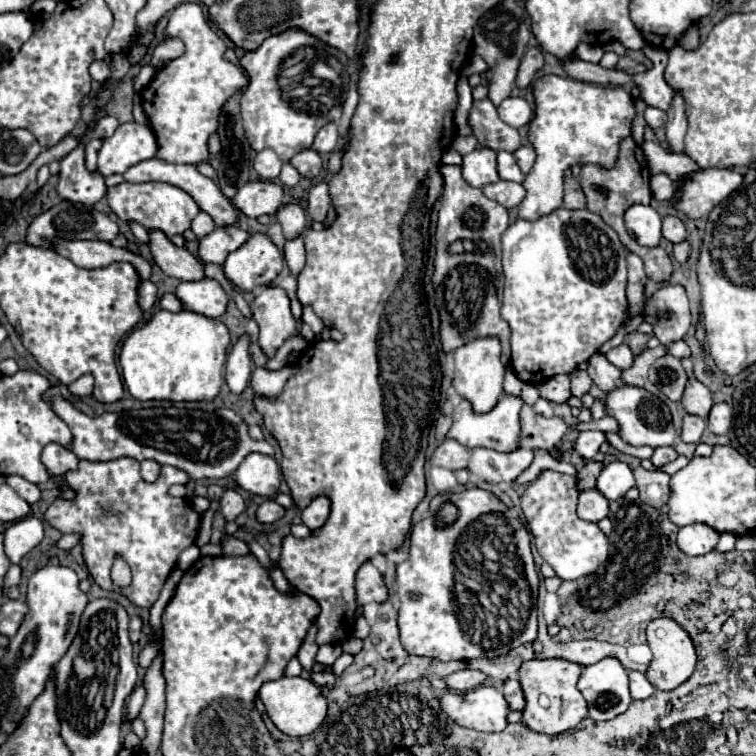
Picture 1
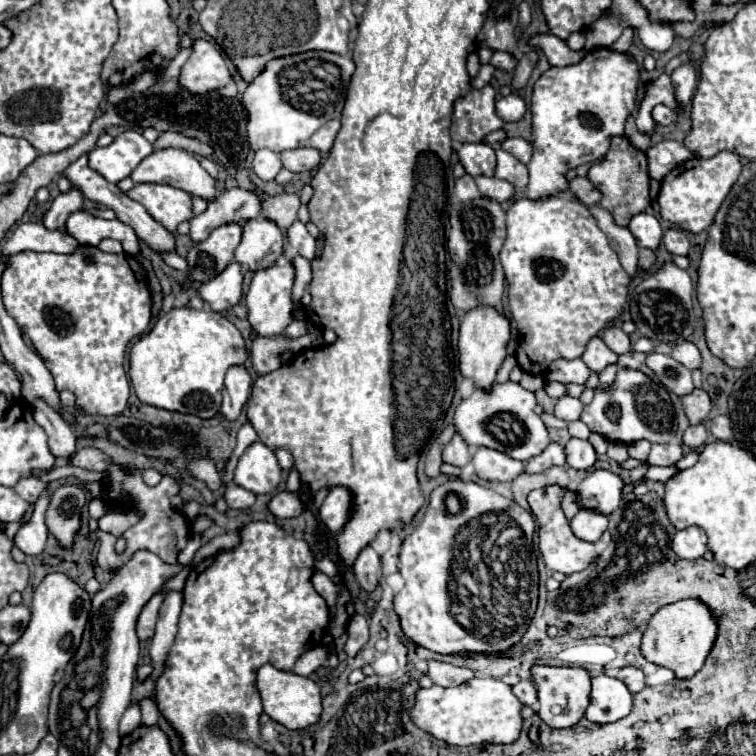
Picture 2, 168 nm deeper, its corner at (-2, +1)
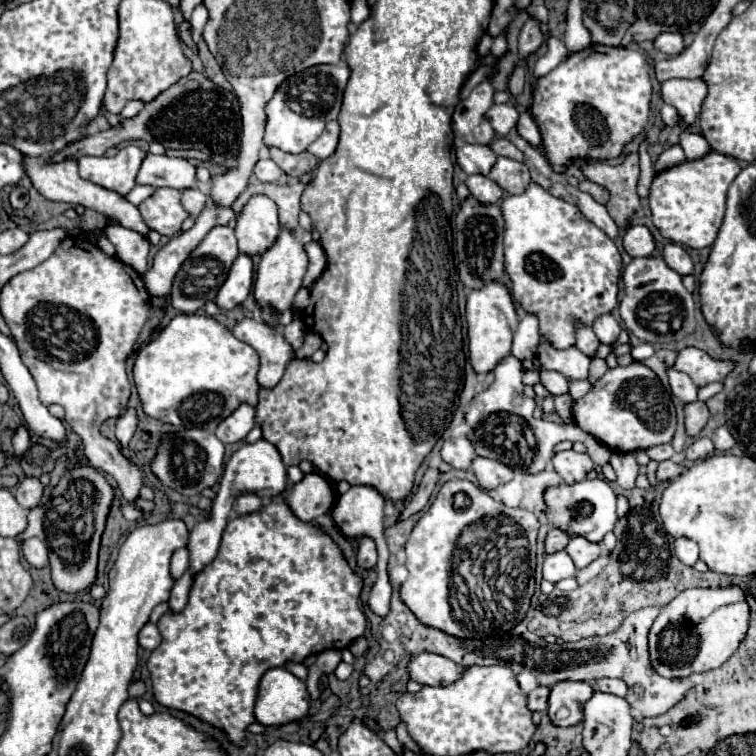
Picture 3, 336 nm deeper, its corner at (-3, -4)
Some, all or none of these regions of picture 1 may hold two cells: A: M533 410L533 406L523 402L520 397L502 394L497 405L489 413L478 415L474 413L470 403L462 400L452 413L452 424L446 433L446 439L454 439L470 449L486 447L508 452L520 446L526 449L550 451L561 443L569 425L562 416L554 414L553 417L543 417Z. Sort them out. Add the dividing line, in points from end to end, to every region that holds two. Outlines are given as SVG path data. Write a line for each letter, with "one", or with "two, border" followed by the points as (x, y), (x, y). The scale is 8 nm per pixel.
A: two, border (524, 402), (519, 410), (519, 445)

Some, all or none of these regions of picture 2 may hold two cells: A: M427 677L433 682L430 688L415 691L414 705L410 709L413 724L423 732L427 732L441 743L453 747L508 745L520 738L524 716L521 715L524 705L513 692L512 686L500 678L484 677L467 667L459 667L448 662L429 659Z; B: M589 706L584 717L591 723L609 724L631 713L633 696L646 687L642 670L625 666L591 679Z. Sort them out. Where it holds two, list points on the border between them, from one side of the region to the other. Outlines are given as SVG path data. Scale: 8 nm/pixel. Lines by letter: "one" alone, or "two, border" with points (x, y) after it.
A: two, border (476, 673), (474, 676), (456, 685), (434, 685)
B: two, border (612, 673), (623, 683), (634, 694)

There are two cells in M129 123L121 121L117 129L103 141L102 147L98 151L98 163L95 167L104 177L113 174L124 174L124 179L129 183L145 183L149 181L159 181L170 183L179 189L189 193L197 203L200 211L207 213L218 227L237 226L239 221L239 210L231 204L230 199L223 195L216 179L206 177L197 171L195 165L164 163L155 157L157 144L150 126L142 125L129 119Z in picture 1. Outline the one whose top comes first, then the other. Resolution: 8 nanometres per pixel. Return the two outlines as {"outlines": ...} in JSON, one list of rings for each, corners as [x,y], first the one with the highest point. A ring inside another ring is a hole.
{"outlines":[[[[129,119],[121,121],[117,129],[103,141],[98,151],[95,167],[104,177],[125,174],[129,167],[152,159],[157,153],[157,144],[150,126]]],[[[153,157],[152,159],[141,161],[136,165],[129,167],[129,169],[125,171],[124,179],[129,183],[136,184],[149,181],[159,181],[170,183],[170,185],[175,185],[175,187],[183,189],[183,191],[186,191],[186,193],[189,193],[189,195],[193,197],[195,203],[197,203],[197,206],[200,208],[200,211],[207,213],[218,227],[227,227],[230,225],[237,226],[237,221],[239,221],[240,211],[234,206],[234,204],[231,204],[228,197],[223,195],[216,179],[206,177],[206,175],[199,173],[195,165],[164,163],[164,161]]]]}

